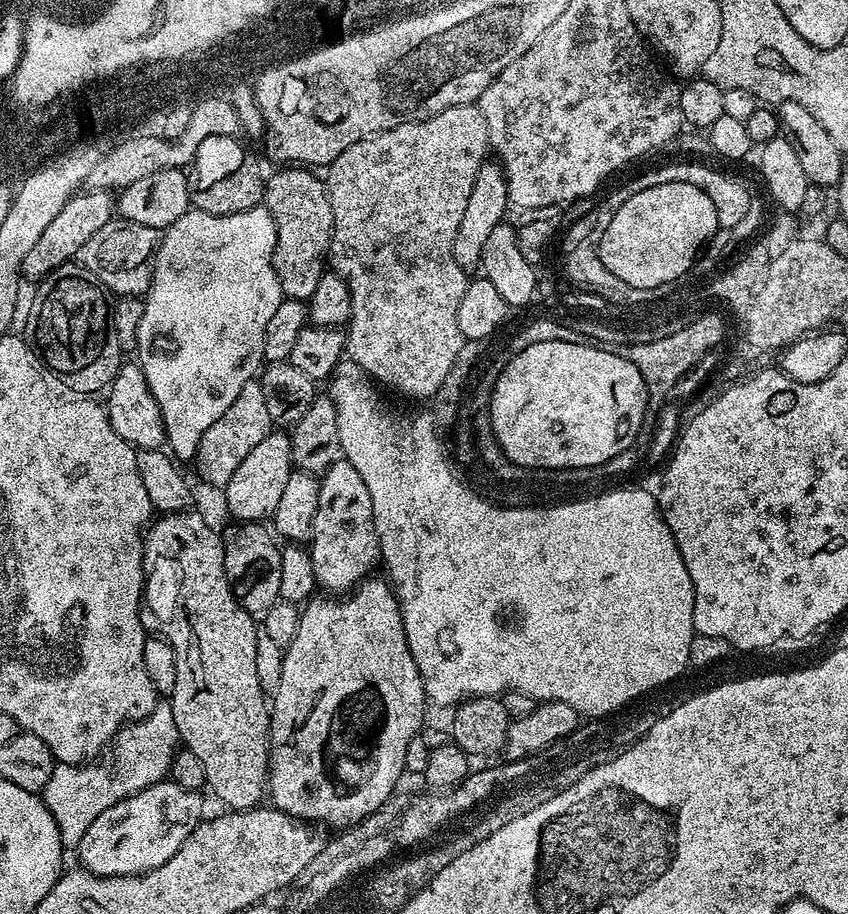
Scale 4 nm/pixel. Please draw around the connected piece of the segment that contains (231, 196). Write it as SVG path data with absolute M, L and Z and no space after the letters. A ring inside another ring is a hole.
M215 136L206 138L202 146L198 146L198 154L194 154L190 167L187 169L188 178L188 199L193 204L195 211L206 214L238 214L242 210L261 207L266 187L266 178L246 178L236 180L236 186L230 192L204 192L212 184L220 182L226 174L236 170L242 162L242 152L248 149L249 145L236 136ZM206 196L206 198L202 198Z

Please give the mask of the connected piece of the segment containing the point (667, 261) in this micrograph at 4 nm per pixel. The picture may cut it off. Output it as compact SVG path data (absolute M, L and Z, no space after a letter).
M669 182L666 185L650 186L639 190L638 194L627 199L611 219L610 224L599 233L598 253L602 264L615 277L622 278L632 286L658 288L672 286L679 276L684 276L692 268L700 247L707 245L720 228L714 202L698 186L690 182Z

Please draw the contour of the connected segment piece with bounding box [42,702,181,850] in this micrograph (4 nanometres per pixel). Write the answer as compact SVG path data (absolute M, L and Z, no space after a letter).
M160 702L149 716L126 724L117 732L110 748L112 761L109 764L92 762L89 768L84 768L80 764L57 763L50 782L46 782L42 799L58 826L65 849L79 849L82 834L90 830L90 822L94 822L102 810L110 810L114 802L165 779L172 771L172 760L180 747L180 735L178 726L174 726L171 703Z

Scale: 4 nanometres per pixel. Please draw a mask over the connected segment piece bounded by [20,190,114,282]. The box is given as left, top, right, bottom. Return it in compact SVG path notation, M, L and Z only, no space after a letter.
M84 190L71 196L66 206L62 206L62 210L58 210L56 217L51 220L50 226L42 230L38 242L34 242L33 248L27 252L20 267L23 279L39 282L63 264L73 263L79 257L82 246L86 246L86 242L90 242L90 238L94 238L94 234L98 234L98 230L113 219L114 196L111 191Z

